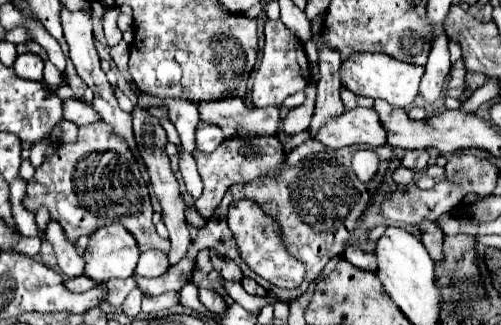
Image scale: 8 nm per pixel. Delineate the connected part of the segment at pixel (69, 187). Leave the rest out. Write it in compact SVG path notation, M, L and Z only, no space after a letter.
M105 123L79 127L75 143L59 145L57 151L47 157L39 169L35 169L35 177L27 183L23 207L33 215L39 207L47 207L51 219L63 227L73 245L81 235L93 235L103 225L119 223L137 239L141 251L169 251L169 239L159 237L151 221L153 209L149 189L143 181L137 159L127 141L113 133L113 129Z

